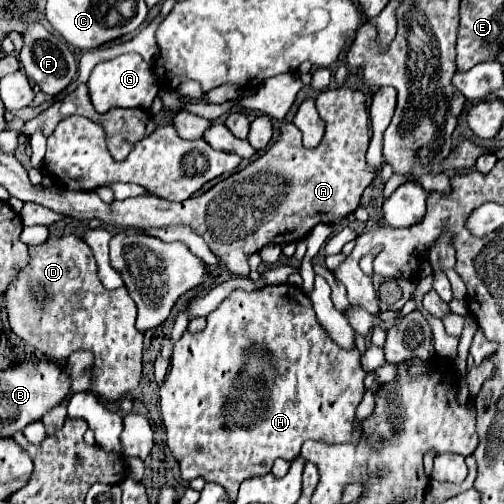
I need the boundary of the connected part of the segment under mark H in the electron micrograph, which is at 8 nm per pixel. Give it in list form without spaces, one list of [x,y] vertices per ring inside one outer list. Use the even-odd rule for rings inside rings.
[[[289,283],[279,285],[267,285],[261,290],[254,290],[251,292],[243,291],[243,289],[235,289],[227,299],[221,301],[221,305],[211,311],[207,315],[207,325],[203,331],[199,333],[189,333],[185,331],[181,335],[181,339],[173,345],[173,355],[171,355],[171,365],[169,365],[169,373],[161,385],[161,417],[163,417],[163,425],[167,429],[167,445],[173,453],[173,457],[179,461],[181,465],[181,475],[185,481],[191,481],[195,477],[205,477],[205,481],[215,481],[215,483],[221,483],[225,487],[229,487],[229,495],[233,495],[231,501],[235,501],[235,495],[237,495],[237,487],[241,485],[243,479],[249,479],[253,475],[265,475],[271,471],[273,467],[273,461],[277,457],[281,459],[287,459],[287,461],[293,461],[297,455],[299,455],[299,449],[303,445],[303,441],[307,439],[323,439],[327,443],[359,443],[363,441],[365,433],[363,433],[363,425],[357,423],[357,405],[361,403],[363,399],[363,393],[365,393],[365,371],[361,367],[361,353],[355,353],[355,351],[345,351],[341,349],[337,343],[333,343],[333,339],[327,335],[327,331],[319,325],[317,317],[315,317],[315,311],[313,311],[313,305],[309,301],[309,297],[303,293],[303,290],[293,286]],[[274,299],[278,299],[278,302],[288,304],[295,307],[299,305],[299,309],[276,309]],[[251,343],[261,343],[265,347],[269,347],[269,351],[273,351],[273,357],[277,359],[277,371],[269,371],[265,365],[257,363],[257,361],[251,361],[245,371],[243,371],[243,361],[241,361],[241,355],[243,355],[243,349]]]

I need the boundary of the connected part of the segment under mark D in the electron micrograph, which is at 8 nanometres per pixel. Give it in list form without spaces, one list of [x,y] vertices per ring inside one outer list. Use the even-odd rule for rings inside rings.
[[[77,235],[49,237],[43,245],[29,249],[29,265],[15,277],[9,285],[7,313],[11,329],[29,345],[39,349],[43,355],[63,361],[77,349],[87,349],[93,353],[93,371],[91,371],[91,391],[103,401],[119,401],[125,393],[135,389],[141,379],[141,351],[143,351],[143,333],[135,327],[137,307],[125,289],[109,291],[101,287],[97,279],[97,261],[91,247]]]

